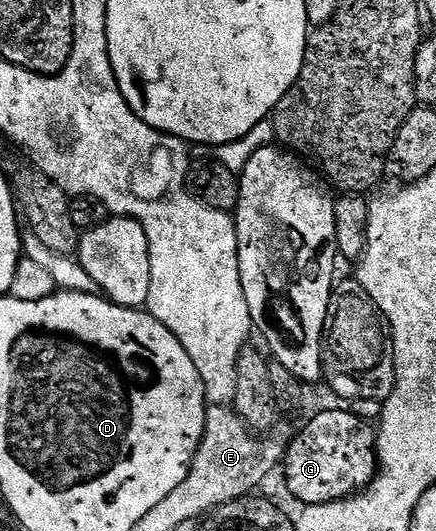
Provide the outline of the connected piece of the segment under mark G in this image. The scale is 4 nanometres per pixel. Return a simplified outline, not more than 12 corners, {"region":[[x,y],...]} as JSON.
{"region":[[322,410],[284,459],[308,506],[366,489],[378,472],[369,421]]}

